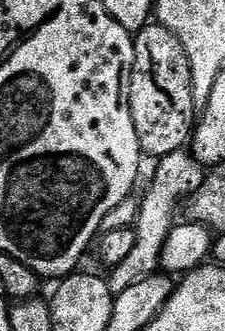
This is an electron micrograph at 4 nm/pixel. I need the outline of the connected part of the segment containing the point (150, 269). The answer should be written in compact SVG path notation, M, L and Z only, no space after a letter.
M177 154L174 156L159 157L156 169L152 172L152 181L144 192L144 201L141 199L136 213L136 241L134 250L118 266L107 273L106 279L113 296L122 294L122 290L130 290L146 278L157 275L161 271L160 251L166 242L166 238L174 227L172 215L176 207L183 205L185 201L204 184L206 179L205 165L200 164L191 154Z

